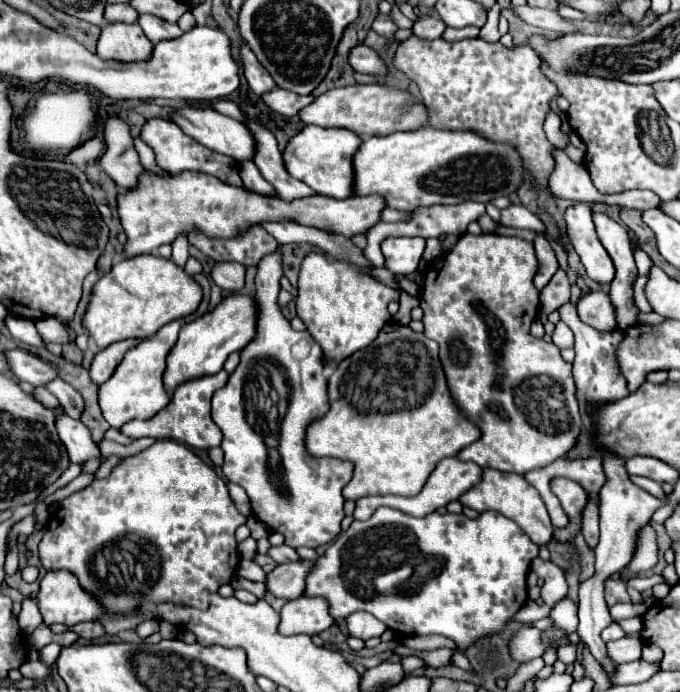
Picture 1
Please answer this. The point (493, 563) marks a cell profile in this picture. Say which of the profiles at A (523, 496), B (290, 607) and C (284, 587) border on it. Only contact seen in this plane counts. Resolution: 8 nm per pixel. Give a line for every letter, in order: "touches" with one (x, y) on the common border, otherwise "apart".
A: touches (514, 522)
B: touches (327, 601)
C: touches (307, 576)

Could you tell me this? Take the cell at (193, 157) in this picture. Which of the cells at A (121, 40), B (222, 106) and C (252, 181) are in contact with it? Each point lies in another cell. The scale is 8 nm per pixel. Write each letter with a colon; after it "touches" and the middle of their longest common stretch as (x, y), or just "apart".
A: apart
B: apart
C: touches (240, 175)

